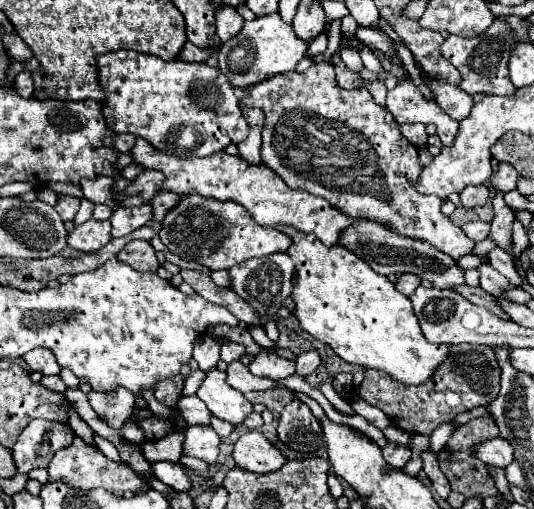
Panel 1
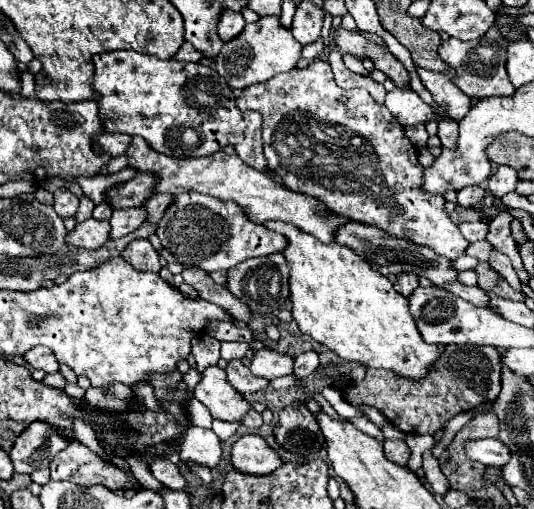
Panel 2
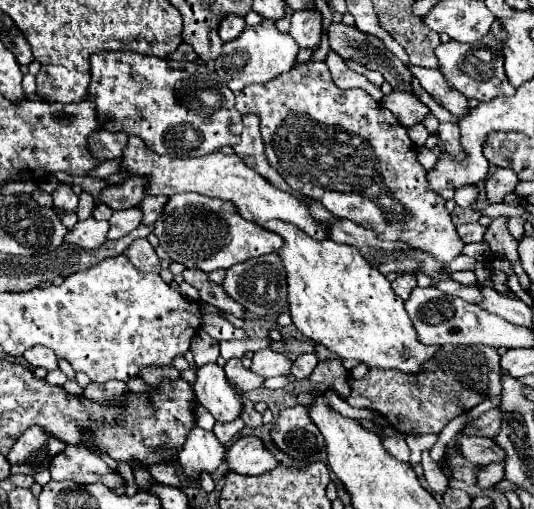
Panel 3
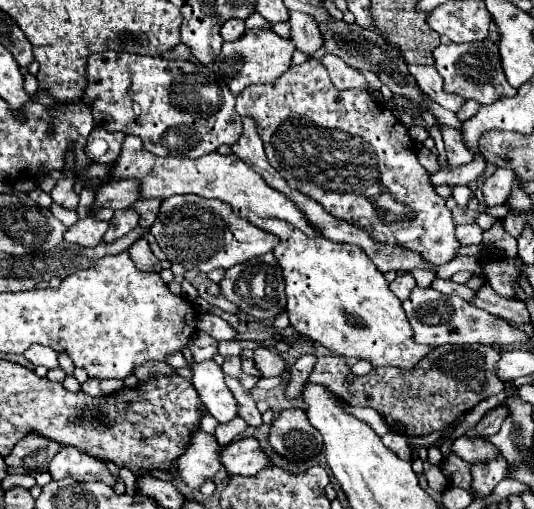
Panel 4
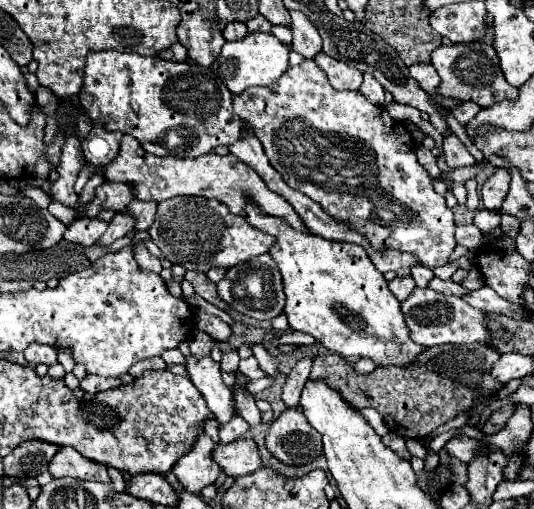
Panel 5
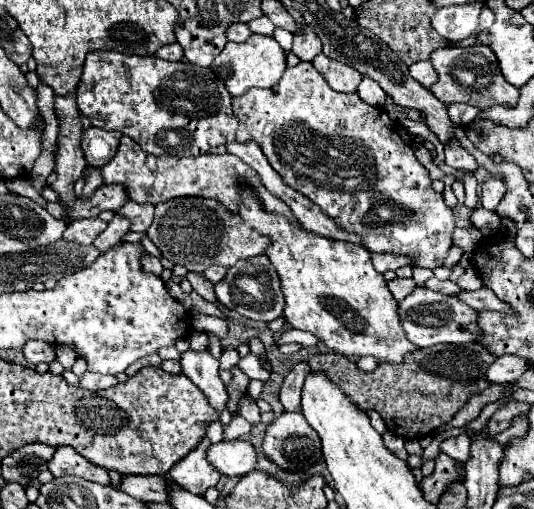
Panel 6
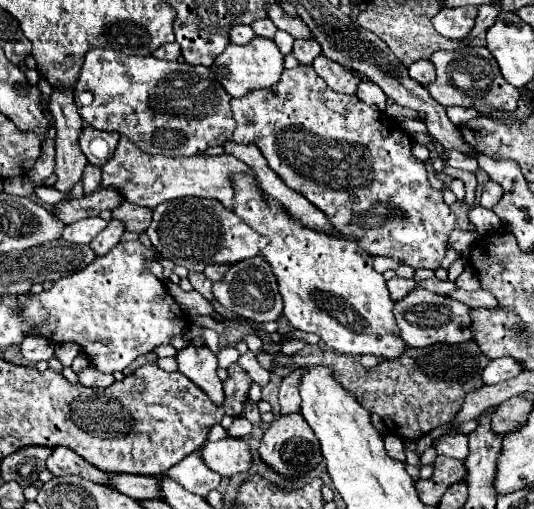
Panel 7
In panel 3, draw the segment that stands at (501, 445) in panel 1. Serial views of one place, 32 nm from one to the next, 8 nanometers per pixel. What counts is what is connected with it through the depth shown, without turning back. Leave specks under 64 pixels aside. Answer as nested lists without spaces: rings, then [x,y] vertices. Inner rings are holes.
[[[462,438],[460,450],[464,456],[476,464],[502,464],[506,462],[506,452],[492,438]]]

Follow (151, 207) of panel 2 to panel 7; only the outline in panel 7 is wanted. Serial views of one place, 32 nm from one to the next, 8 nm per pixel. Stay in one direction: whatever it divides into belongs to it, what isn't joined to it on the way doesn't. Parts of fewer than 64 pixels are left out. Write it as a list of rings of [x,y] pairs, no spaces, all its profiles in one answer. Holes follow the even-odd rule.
[[[122,202],[120,208],[112,210],[114,218],[120,218],[124,222],[128,222],[128,230],[130,232],[146,232],[146,228],[150,226],[152,220],[152,208],[146,206],[136,206],[132,202]]]

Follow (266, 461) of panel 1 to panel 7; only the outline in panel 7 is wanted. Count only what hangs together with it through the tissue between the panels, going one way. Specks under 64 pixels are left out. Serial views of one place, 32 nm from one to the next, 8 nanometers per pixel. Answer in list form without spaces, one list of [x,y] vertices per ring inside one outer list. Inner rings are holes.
[[[224,438],[218,442],[208,442],[202,450],[204,460],[212,470],[220,476],[234,476],[240,472],[248,472],[252,468],[252,450],[246,440],[240,438]]]

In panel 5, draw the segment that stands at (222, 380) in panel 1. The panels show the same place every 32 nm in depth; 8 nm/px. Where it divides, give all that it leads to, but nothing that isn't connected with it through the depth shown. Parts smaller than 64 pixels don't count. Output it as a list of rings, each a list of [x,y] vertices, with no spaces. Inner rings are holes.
[[[188,356],[186,368],[192,384],[198,388],[198,392],[206,400],[206,406],[210,408],[214,418],[220,424],[230,422],[232,416],[236,416],[236,406],[234,406],[234,396],[230,388],[222,382],[220,364],[214,362],[212,358],[196,360],[194,356]]]

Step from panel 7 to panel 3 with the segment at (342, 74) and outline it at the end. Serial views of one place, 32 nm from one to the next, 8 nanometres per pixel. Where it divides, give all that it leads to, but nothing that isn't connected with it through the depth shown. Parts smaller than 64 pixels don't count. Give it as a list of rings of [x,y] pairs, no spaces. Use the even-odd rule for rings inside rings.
[[[330,52],[326,56],[326,64],[328,64],[330,72],[332,72],[332,78],[334,78],[336,86],[340,86],[340,88],[364,88],[366,92],[370,92],[376,98],[376,102],[384,100],[382,86],[376,86],[368,78],[352,72],[336,52]]]

